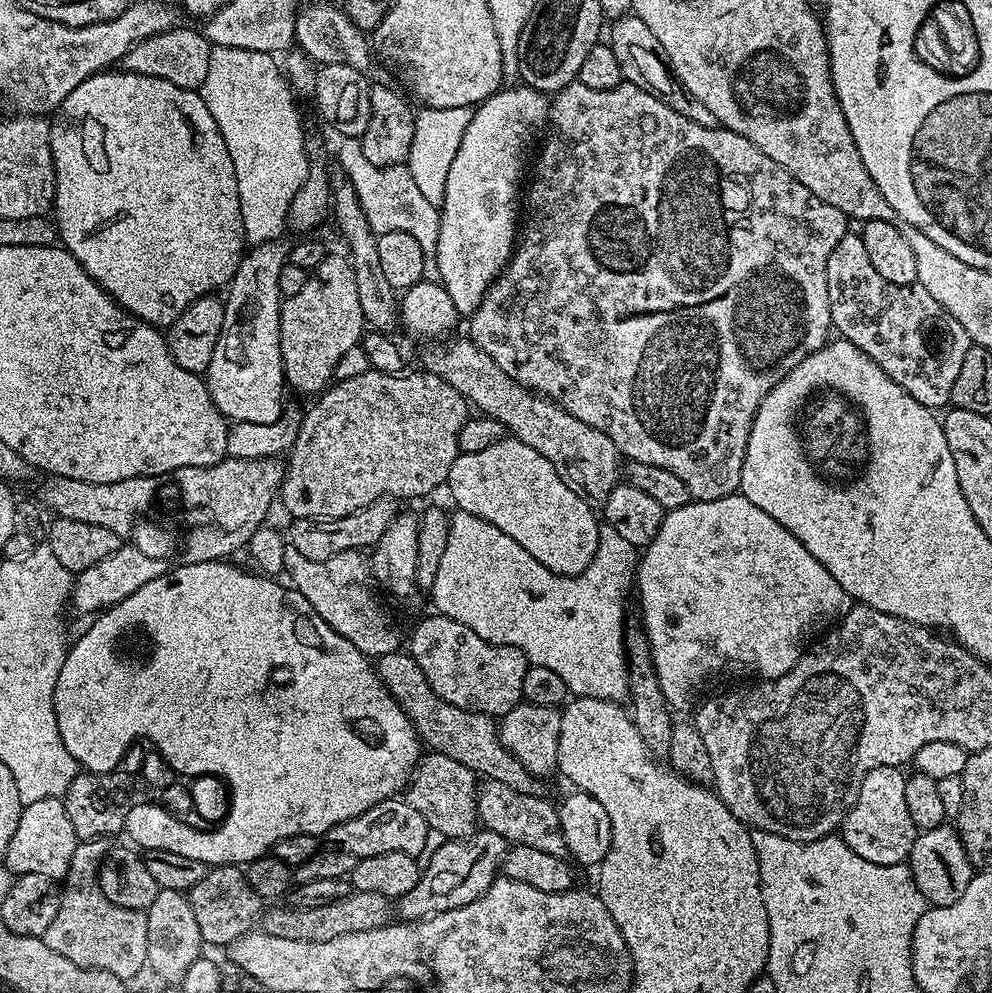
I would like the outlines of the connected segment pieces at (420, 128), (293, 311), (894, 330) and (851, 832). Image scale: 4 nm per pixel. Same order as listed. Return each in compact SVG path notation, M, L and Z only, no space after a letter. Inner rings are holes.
M425 108L415 113L414 142L410 142L410 154L406 167L414 178L414 186L430 201L430 206L440 208L444 203L446 176L450 174L450 164L462 146L462 136L472 121L472 108Z
M330 254L313 268L306 286L298 294L287 297L280 306L280 353L284 359L284 379L287 387L296 392L319 394L333 383L338 362L348 350L361 343L366 331L362 305L358 302L358 282L354 282L352 262L347 255Z
M860 234L846 235L834 246L826 266L826 282L832 326L838 328L841 337L858 346L910 398L927 408L943 409L952 399L962 358L970 347L958 318L946 314L921 284L886 282L870 263Z
M878 766L866 774L862 790L854 806L846 814L842 825L842 838L858 858L875 864L903 864L918 835L914 822L910 822L910 810L906 810L906 776L900 768Z

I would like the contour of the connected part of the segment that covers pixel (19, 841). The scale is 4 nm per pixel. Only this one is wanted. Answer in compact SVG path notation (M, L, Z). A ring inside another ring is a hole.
M42 798L42 802L30 802L21 807L18 830L14 830L14 838L10 838L2 864L16 876L42 874L42 878L60 882L68 873L77 843L78 837L70 817L66 815L63 799Z

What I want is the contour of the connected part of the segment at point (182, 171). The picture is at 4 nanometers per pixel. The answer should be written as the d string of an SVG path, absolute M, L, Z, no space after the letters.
M105 70L95 72L90 78L74 86L74 90L66 94L64 101L56 109L54 119L56 124L54 120L50 127L50 150L56 171L54 223L58 240L83 266L86 274L90 274L90 278L94 278L94 282L102 286L102 290L106 290L106 294L110 294L116 303L139 320L145 320L153 326L167 326L173 324L198 298L215 293L230 284L246 251L238 178L234 174L234 162L230 162L230 150L226 150L226 142L218 130L218 122L210 118L210 110L206 110L206 102L200 97L199 91L174 86L174 82L150 78L137 72Z

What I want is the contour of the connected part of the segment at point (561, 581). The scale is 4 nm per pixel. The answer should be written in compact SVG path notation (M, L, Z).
M456 510L450 516L446 554L442 554L442 562L438 566L432 581L430 595L432 595L433 602L436 603L435 611L439 615L454 618L458 622L462 622L462 626L470 626L470 630L474 630L474 634L478 634L478 638L482 638L486 642L505 644L506 646L514 646L518 650L522 650L532 664L546 666L546 670L554 670L554 674L558 674L558 678L562 678L562 682L566 682L569 693L573 697L593 696L599 700L620 702L623 701L623 697L625 699L629 695L628 657L624 655L624 629L626 627L626 621L624 621L624 592L629 591L631 593L633 591L634 573L637 567L637 548L630 542L626 542L626 538L622 538L622 534L618 534L618 530L604 526L600 530L598 550L594 554L588 569L577 576L560 576L546 566L542 566L542 562L530 558L530 554L526 554L526 550L522 550L522 546L518 546L518 542L514 542L514 538L510 538L510 534L502 534L502 530L498 530L490 522L486 522L474 514Z

